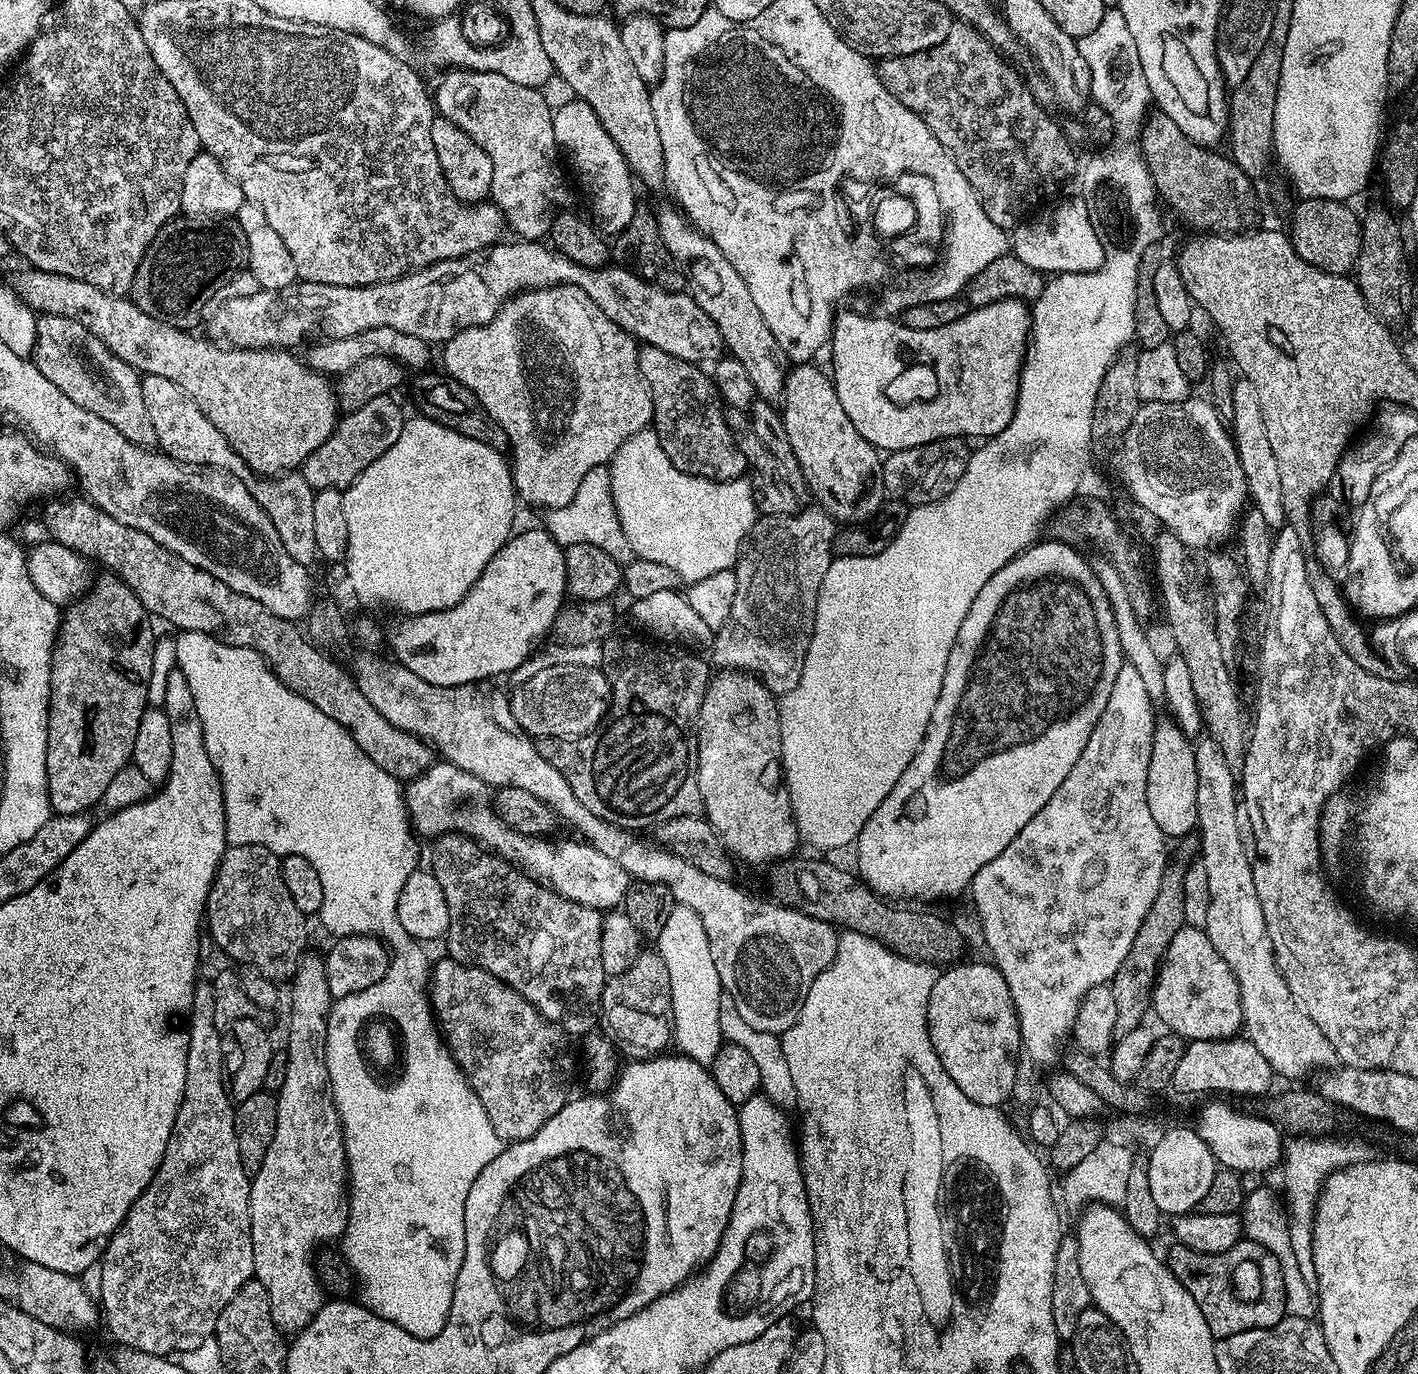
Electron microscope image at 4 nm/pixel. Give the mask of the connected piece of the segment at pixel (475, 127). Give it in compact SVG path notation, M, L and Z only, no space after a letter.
M457 68L445 71L441 76L444 77L440 85L434 88L435 111L462 126L462 130L490 154L490 163L494 165L491 203L504 211L507 227L511 231L513 228L520 240L543 241L551 233L556 213L565 207L564 199L568 196L564 189L562 156L554 138L553 105L548 105L541 89L518 86L518 82L510 82L503 72L469 72L466 68Z

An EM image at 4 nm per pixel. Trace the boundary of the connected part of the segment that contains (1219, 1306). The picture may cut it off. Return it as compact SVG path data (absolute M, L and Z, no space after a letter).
M1247 1238L1241 1239L1239 1244L1222 1254L1202 1254L1177 1242L1172 1246L1166 1255L1168 1269L1178 1282L1182 1282L1182 1286L1186 1286L1186 1290L1190 1290L1190 1298L1198 1302L1198 1310L1202 1310L1202 1318L1206 1318L1206 1326L1210 1326L1213 1337L1242 1334L1255 1328L1272 1328L1284 1319L1284 1279L1278 1258L1274 1258L1270 1250Z

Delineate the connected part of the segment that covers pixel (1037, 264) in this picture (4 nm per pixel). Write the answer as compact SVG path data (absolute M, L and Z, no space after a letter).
M1084 199L1064 200L1057 208L1047 208L1037 211L1031 218L1021 220L1011 229L1011 255L1041 274L1093 272L1101 268L1104 265L1104 247L1096 233L1096 225L1086 210Z

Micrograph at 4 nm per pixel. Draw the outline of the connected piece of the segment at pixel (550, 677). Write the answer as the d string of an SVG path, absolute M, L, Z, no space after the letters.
M562 663L541 670L528 682L511 689L512 713L523 732L533 738L571 738L591 732L608 711L608 680L600 668L587 669Z

